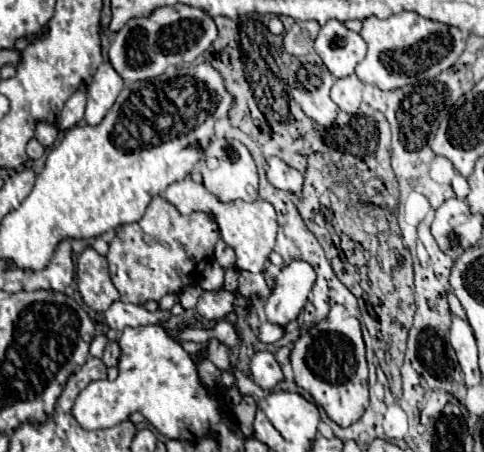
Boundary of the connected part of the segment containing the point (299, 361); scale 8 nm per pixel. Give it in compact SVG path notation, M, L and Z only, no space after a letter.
M334 304L330 314L306 330L290 352L294 382L310 392L326 410L328 418L340 426L350 426L368 408L368 368L364 358L364 340L358 318L350 316L344 306Z

